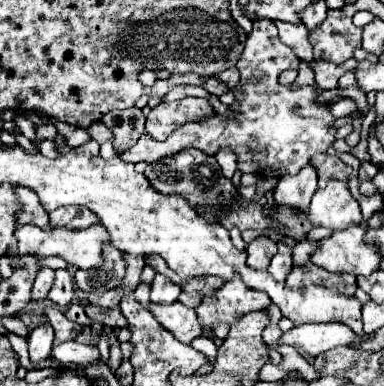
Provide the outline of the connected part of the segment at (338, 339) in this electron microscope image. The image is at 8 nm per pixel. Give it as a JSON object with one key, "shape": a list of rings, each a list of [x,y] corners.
{"shape":[[[301,324],[285,332],[281,344],[289,344],[293,348],[301,346],[311,356],[317,356],[337,346],[355,344],[357,340],[361,338],[353,336],[351,328],[345,328],[345,324]]]}

